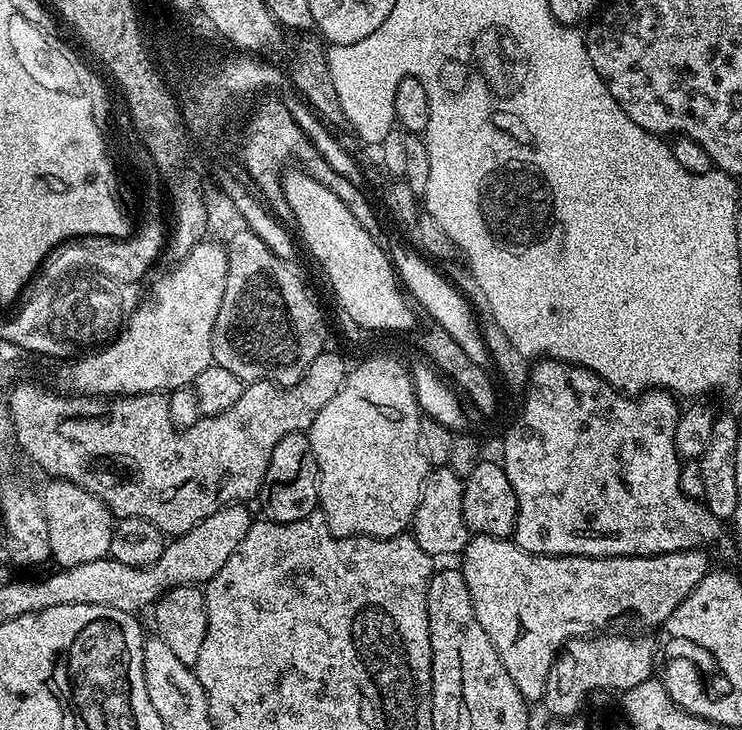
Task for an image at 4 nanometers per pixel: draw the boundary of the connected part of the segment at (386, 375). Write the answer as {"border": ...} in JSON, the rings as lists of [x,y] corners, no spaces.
{"border":[[[376,356],[373,360],[362,361],[357,368],[353,367],[349,371],[348,377],[342,382],[338,394],[334,394],[334,398],[330,398],[330,402],[326,402],[326,406],[322,406],[318,418],[314,418],[314,422],[306,435],[310,438],[310,446],[314,450],[314,458],[318,462],[318,470],[320,471],[320,503],[318,508],[328,520],[328,525],[334,535],[373,536],[379,540],[389,540],[392,536],[398,536],[409,531],[412,515],[416,512],[420,495],[424,489],[424,480],[430,471],[426,458],[420,453],[421,415],[422,411],[415,394],[411,371],[407,367],[403,368],[398,361],[391,360],[388,356]]]}

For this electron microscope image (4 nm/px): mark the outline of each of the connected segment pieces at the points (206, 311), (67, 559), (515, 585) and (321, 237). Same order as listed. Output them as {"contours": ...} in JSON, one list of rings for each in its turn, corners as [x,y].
{"contours":[[[[201,242],[175,267],[169,274],[160,297],[149,308],[137,307],[119,333],[120,337],[116,336],[111,342],[105,343],[97,356],[71,361],[73,364],[60,376],[69,393],[93,398],[137,396],[143,392],[168,394],[173,389],[191,385],[198,378],[198,374],[202,374],[202,370],[206,370],[209,364],[213,363],[212,335],[214,322],[218,318],[218,306],[222,306],[222,294],[226,290],[227,247],[220,242]]],[[[55,478],[47,481],[49,484],[44,488],[42,503],[44,506],[44,517],[46,518],[46,534],[50,534],[50,557],[57,560],[60,568],[73,568],[82,566],[82,562],[94,562],[103,560],[108,556],[110,550],[110,538],[114,527],[114,517],[111,510],[103,504],[94,494],[82,490],[69,480],[57,480]]],[[[473,535],[462,553],[462,559],[464,559],[462,571],[466,578],[466,586],[470,590],[474,614],[478,618],[478,622],[482,622],[482,630],[486,630],[494,650],[498,650],[498,658],[502,658],[502,666],[506,666],[506,674],[510,674],[510,678],[514,678],[514,686],[518,686],[518,690],[525,700],[540,702],[544,699],[544,689],[549,687],[548,675],[552,672],[552,663],[556,660],[556,651],[559,648],[561,651],[569,640],[584,638],[597,630],[607,629],[604,627],[611,620],[616,620],[619,616],[626,615],[627,612],[637,612],[648,624],[663,625],[664,621],[670,618],[670,614],[674,614],[674,610],[678,610],[678,606],[688,597],[690,590],[694,590],[694,586],[698,586],[698,582],[702,582],[702,578],[710,571],[708,556],[704,552],[707,551],[700,548],[687,548],[681,552],[667,552],[661,556],[539,556],[533,552],[522,550],[512,538]]],[[[289,167],[280,177],[281,190],[293,212],[295,227],[300,227],[300,236],[304,239],[305,246],[316,255],[318,263],[324,264],[325,274],[332,279],[333,290],[340,295],[341,305],[339,307],[343,311],[349,312],[351,316],[357,317],[364,327],[371,330],[387,328],[390,332],[406,331],[412,324],[413,305],[404,304],[406,296],[401,291],[401,282],[381,241],[364,232],[362,226],[356,224],[354,215],[347,209],[345,202],[339,200],[337,194],[316,181],[308,172],[304,171],[303,167],[291,168]]]]}

